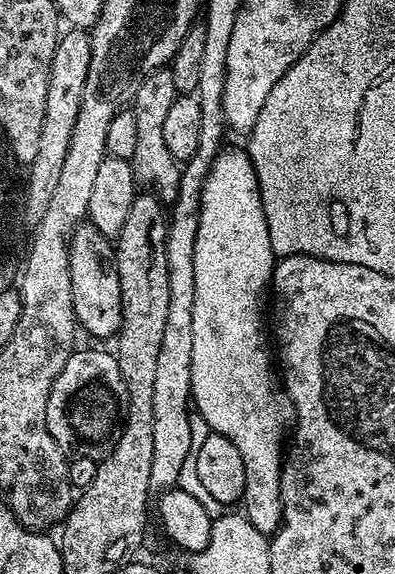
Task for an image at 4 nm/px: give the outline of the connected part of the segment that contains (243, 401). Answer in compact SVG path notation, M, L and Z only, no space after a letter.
M228 147L217 152L209 167L205 184L201 187L201 207L197 210L199 227L195 233L193 258L195 305L191 317L191 399L210 432L227 437L243 456L243 465L247 469L243 511L251 525L269 537L283 522L281 442L285 439L285 426L288 423L290 426L294 410L279 382L278 372L277 375L273 372L269 335L265 332L265 294L271 291L275 256L261 200L261 186L257 183L248 150Z

